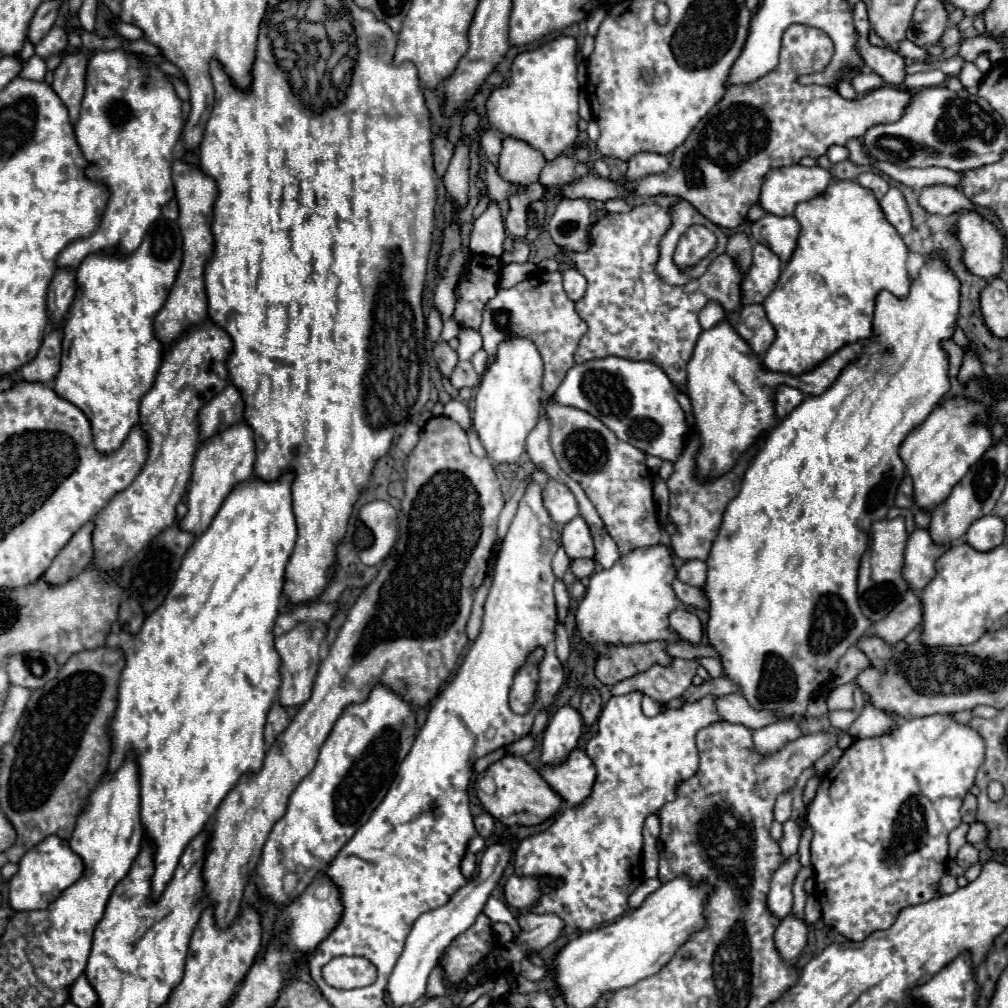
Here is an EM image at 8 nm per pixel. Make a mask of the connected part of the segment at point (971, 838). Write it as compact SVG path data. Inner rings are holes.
M978 822L970 824L970 830L968 830L968 834L966 834L966 842L968 842L968 844L978 844L978 842L982 842L984 838L986 838L986 828L984 828L982 824L978 824Z

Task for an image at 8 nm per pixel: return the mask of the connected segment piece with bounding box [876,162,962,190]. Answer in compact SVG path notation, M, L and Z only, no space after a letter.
M876 162L876 168L888 174L892 180L902 182L914 190L930 184L958 184L962 178L958 172L950 172L946 168L898 168L896 164L886 162Z

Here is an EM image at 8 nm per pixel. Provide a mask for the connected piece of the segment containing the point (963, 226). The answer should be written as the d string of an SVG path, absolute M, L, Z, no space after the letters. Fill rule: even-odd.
M976 210L960 212L956 234L964 244L964 264L980 278L998 276L1004 258L1004 236L994 222Z

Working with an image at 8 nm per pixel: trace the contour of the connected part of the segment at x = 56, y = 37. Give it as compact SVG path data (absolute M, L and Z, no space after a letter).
M54 26L38 44L36 44L36 54L42 58L48 58L50 54L62 52L68 44L68 32L62 26Z

